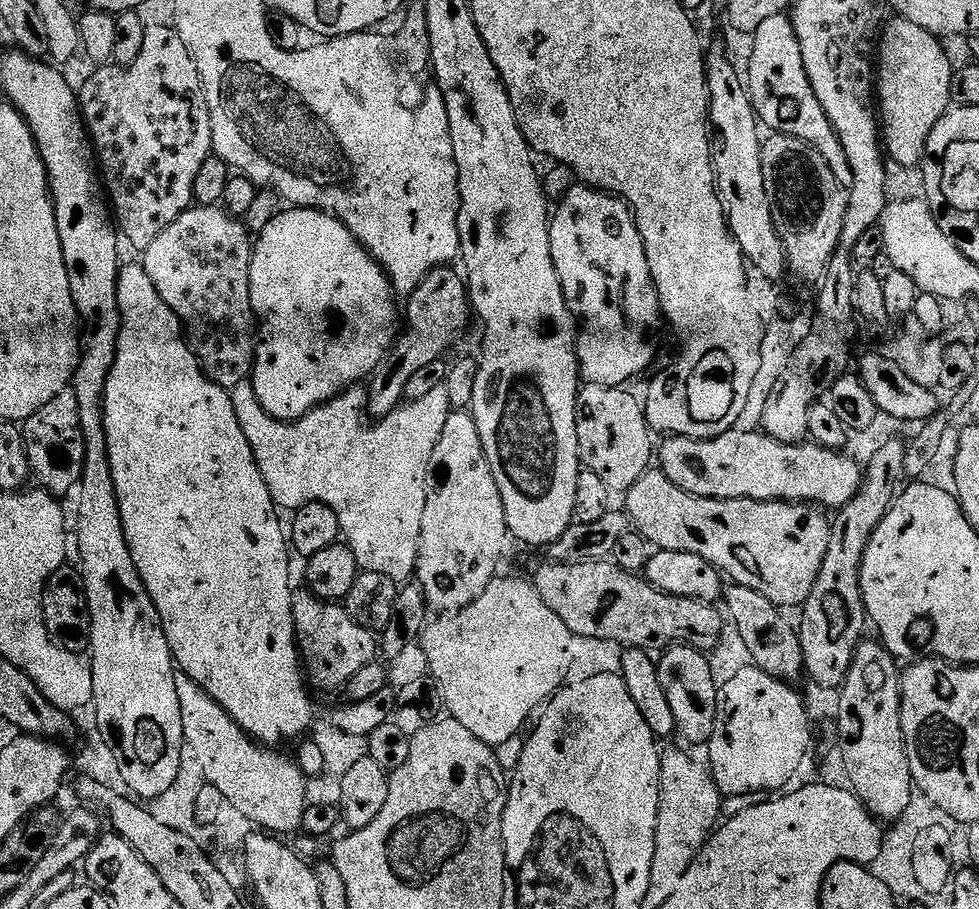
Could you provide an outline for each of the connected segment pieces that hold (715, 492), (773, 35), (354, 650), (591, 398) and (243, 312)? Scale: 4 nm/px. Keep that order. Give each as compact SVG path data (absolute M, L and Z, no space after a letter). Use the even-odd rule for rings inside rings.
M730 431L721 436L715 436L707 442L697 442L683 438L668 438L664 445L658 448L658 464L682 490L695 496L704 496L708 500L787 500L819 506L821 509L842 509L860 488L862 468L845 454L834 448L823 448L815 442L799 444L780 444L774 438L765 436L763 431L750 433ZM696 460L708 460L701 468L696 468Z
M784 14L766 18L766 22L762 22L762 26L758 26L758 30L751 33L750 40L752 57L748 60L746 87L759 123L765 129L772 128L768 130L773 133L793 136L806 141L811 148L817 148L820 159L826 162L826 166L830 166L838 183L841 186L851 185L852 171L850 164L846 162L846 152L842 150L830 118L826 118L810 86L806 66L802 62L802 50L798 46L791 19Z
M307 590L297 591L292 602L292 617L296 623L302 668L313 689L321 688L324 692L343 689L358 670L377 659L377 637L367 628L358 626L347 607L339 603L319 600Z
M585 383L576 396L576 429L578 430L578 450L580 463L587 471L598 474L602 482L606 482L609 493L627 494L634 482L642 478L649 471L654 460L654 444L652 448L653 433L644 419L644 406L638 399L635 400L623 387L607 388L606 386Z
M193 206L187 208L177 220L170 222L168 229L162 234L158 234L158 238L154 238L154 242L150 242L150 246L143 249L142 252L142 256L144 256L142 257L142 263L146 274L150 274L150 282L154 282L154 290L158 290L162 302L166 302L166 306L170 306L170 310L184 325L187 335L191 337L192 350L196 353L196 357L199 358L201 368L215 384L229 390L245 383L251 377L252 365L256 362L258 340L254 335L254 317L252 315L252 303L250 302L250 262L252 261L253 243L253 237L250 235L243 219L231 216L220 206Z

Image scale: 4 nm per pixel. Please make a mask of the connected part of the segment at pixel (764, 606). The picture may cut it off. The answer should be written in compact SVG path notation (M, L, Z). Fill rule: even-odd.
M729 583L723 589L722 600L723 603L726 602L731 623L750 652L752 664L785 683L797 683L796 680L804 674L801 642L795 625L783 617L783 611L768 598L763 598L762 594L741 584Z

